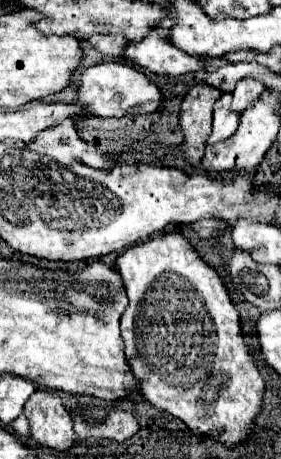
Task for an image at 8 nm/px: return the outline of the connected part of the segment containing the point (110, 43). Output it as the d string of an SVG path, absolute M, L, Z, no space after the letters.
M93 34L93 36L89 36L89 44L93 48L97 48L97 52L101 52L101 54L117 58L117 56L121 56L123 46L127 44L127 40L121 34L109 34L109 36L105 36L105 34Z

